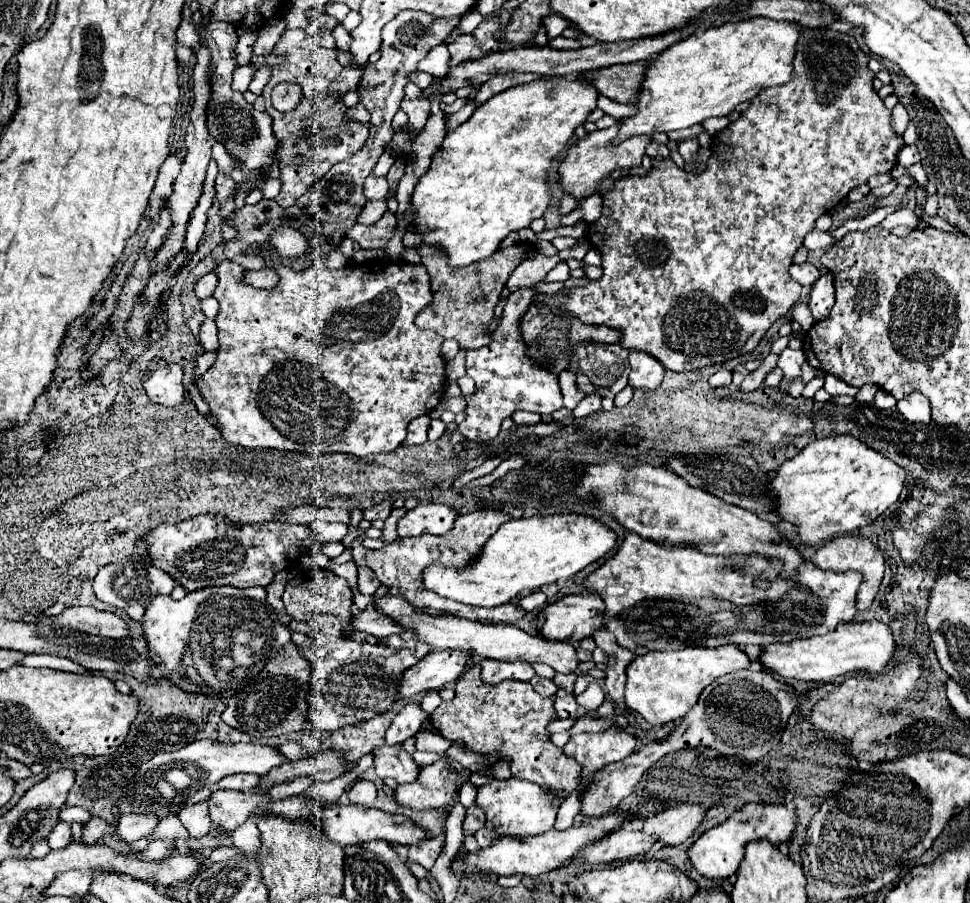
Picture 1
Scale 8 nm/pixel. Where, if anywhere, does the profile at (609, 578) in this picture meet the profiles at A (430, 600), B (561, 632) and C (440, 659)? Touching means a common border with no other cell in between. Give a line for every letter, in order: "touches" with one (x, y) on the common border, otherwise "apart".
A: apart
B: touches (601, 598)
C: apart

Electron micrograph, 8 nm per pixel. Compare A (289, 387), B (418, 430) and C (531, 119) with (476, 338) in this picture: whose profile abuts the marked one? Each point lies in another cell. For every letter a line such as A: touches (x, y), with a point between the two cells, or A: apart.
A: touches (426, 306)
B: apart
C: touches (448, 258)

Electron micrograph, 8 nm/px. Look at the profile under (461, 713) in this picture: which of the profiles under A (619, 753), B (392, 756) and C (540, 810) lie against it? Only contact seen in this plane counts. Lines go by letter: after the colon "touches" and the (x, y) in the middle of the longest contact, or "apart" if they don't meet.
A: touches (579, 766)
B: apart
C: touches (538, 784)

